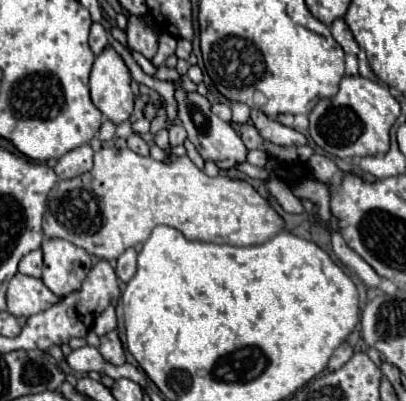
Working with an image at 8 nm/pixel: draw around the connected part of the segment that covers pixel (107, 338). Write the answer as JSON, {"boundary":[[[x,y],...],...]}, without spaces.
{"boundary":[[[116,331],[102,335],[98,349],[100,349],[100,355],[104,357],[106,363],[112,363],[112,365],[124,365],[126,363],[124,347],[122,347],[122,341],[120,341]]]}

